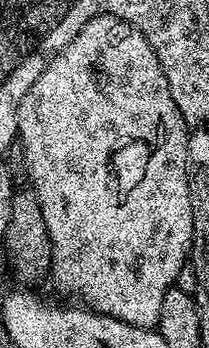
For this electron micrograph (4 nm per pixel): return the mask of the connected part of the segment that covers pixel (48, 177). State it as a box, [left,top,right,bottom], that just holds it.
[16,17,192,329]

